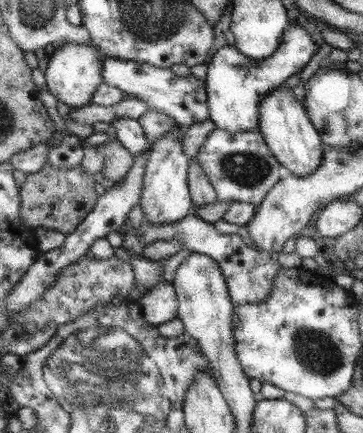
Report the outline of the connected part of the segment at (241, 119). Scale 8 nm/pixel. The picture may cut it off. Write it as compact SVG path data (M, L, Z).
M291 25L284 35L280 49L265 59L249 59L237 49L237 46L229 41L214 54L213 59L207 64L208 70L205 83L209 97L209 110L211 121L216 128L229 132L229 134L241 134L241 132L260 131L259 123L261 113L259 108L263 104L263 97L273 94L281 88L283 83L301 73L303 67L313 59L317 53L317 40L301 25Z

